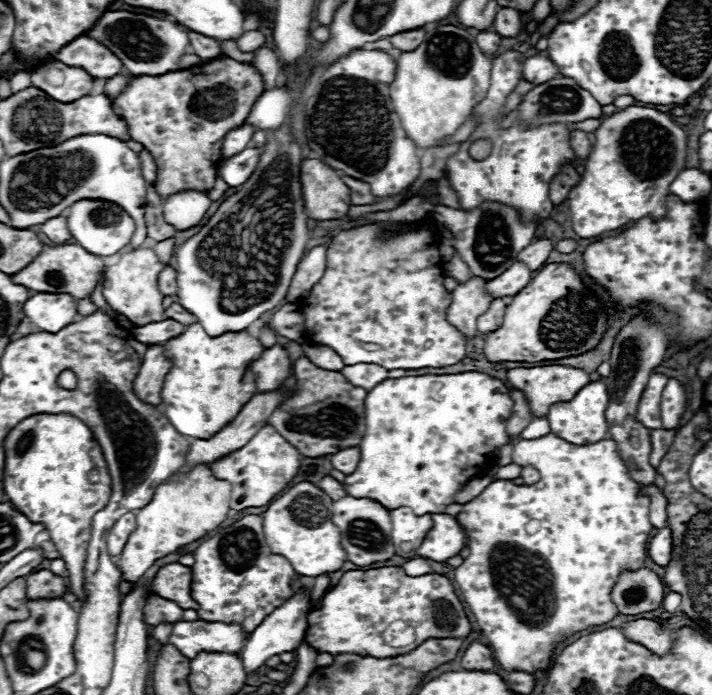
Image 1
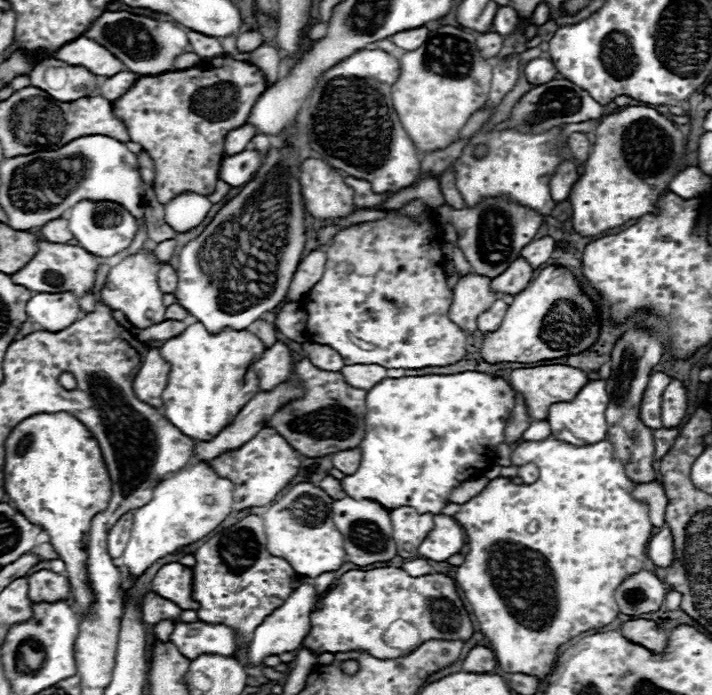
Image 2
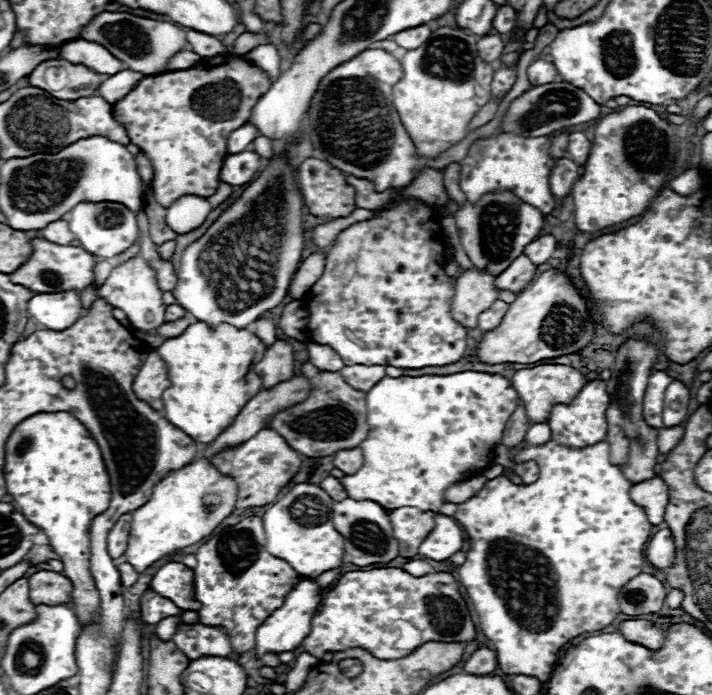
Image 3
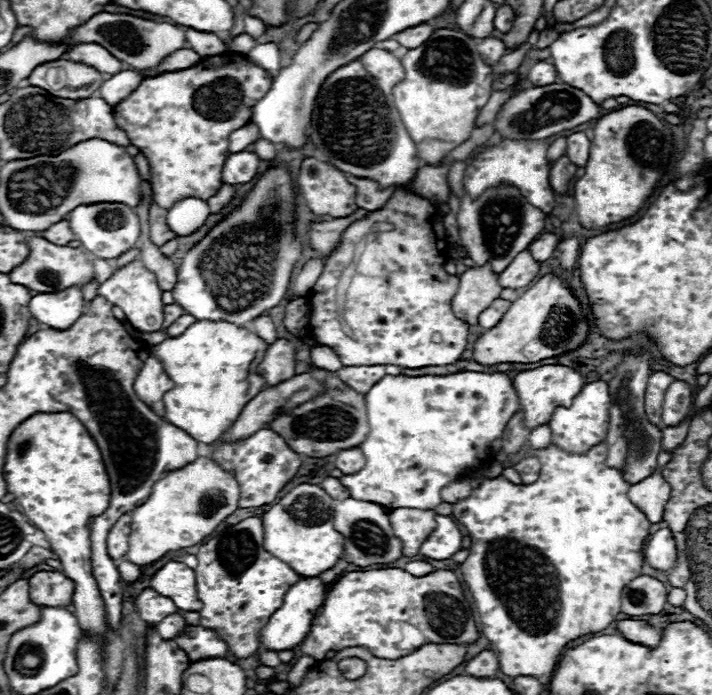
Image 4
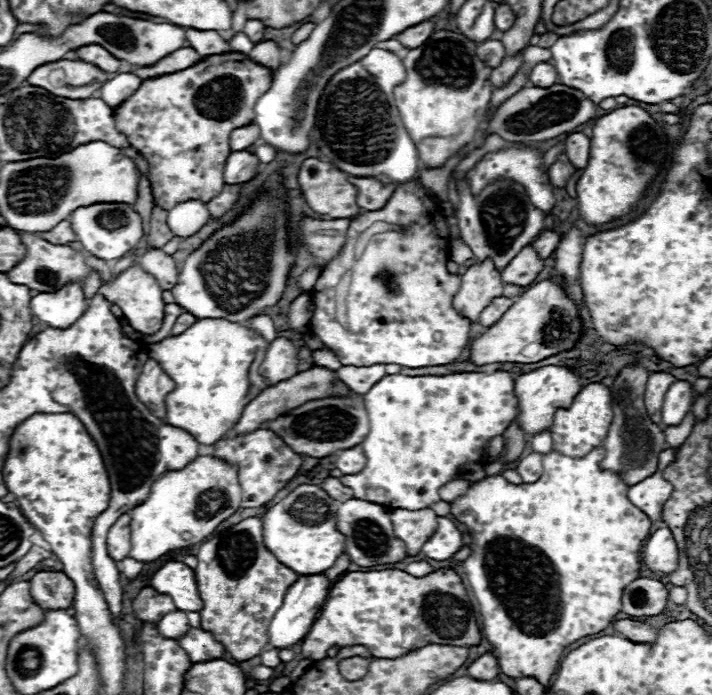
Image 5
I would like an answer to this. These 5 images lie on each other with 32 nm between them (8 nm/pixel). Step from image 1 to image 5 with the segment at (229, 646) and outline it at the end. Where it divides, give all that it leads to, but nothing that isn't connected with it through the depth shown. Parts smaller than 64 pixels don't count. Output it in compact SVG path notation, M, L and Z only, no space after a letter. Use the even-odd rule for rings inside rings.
M190 628L182 638L176 640L180 648L186 650L192 662L202 662L202 660L214 660L224 656L224 644L214 638L212 632L206 632L202 628Z

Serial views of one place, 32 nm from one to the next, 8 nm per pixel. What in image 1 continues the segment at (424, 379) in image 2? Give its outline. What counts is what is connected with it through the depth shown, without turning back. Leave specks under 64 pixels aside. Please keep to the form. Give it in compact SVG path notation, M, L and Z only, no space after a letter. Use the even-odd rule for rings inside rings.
M482 372L388 378L368 392L364 408L368 430L358 444L358 468L346 476L344 490L354 498L372 498L388 510L406 506L412 508L416 516L444 512L446 506L454 504L456 492L470 478L480 476L496 464L494 458L500 446L512 442L506 434L506 422L512 412L510 390L502 380Z

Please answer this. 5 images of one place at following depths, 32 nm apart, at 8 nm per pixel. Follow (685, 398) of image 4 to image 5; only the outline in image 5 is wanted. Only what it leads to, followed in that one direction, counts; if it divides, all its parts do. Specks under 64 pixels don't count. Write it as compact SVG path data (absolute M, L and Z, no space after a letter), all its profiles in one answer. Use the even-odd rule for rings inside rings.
M676 380L664 396L662 424L664 426L678 426L684 420L684 416L690 412L692 402L694 402L692 386L684 380Z

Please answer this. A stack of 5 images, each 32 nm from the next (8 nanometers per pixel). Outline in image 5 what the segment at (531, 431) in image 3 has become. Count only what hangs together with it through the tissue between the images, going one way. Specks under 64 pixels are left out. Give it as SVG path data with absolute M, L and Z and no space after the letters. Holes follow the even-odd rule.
M544 430L544 432L536 434L536 436L532 436L532 438L530 438L530 444L532 444L534 452L548 452L548 450L552 448L550 432L548 432L548 430Z

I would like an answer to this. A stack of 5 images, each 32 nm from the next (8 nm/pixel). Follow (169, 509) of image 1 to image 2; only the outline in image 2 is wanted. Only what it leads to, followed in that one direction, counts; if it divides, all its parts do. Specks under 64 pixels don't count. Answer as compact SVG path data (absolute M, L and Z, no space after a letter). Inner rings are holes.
M206 462L174 472L156 486L152 500L134 512L134 528L118 564L128 566L130 574L138 578L158 558L164 558L166 554L204 538L230 514L232 490L232 482L216 476Z

